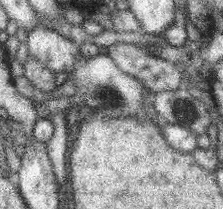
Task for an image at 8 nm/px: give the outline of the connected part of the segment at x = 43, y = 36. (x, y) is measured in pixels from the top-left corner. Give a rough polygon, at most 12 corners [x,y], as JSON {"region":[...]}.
{"region":[[47,26],[29,33],[31,55],[69,74],[80,45]]}

